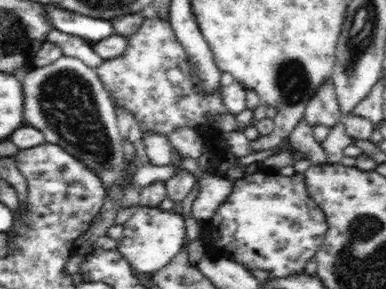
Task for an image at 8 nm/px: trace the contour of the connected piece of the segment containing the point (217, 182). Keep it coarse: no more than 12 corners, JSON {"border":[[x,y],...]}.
{"border":[[183,157],[186,170],[200,178],[193,218],[211,221],[233,193],[235,182],[201,171],[197,161]]}

